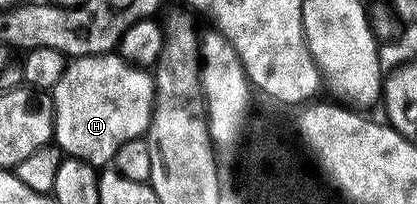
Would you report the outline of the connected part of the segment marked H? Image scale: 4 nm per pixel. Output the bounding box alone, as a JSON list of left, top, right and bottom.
[51,52,155,167]

